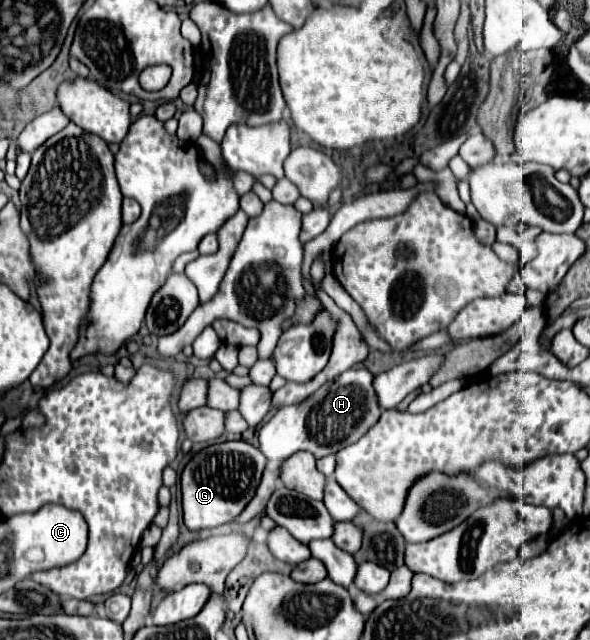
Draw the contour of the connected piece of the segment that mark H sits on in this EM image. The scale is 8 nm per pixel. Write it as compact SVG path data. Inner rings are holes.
M350 368L338 378L326 382L320 390L296 406L280 408L258 434L258 450L270 462L284 462L300 450L312 452L316 458L336 454L356 442L380 418L380 406L372 388L372 374L366 368Z

